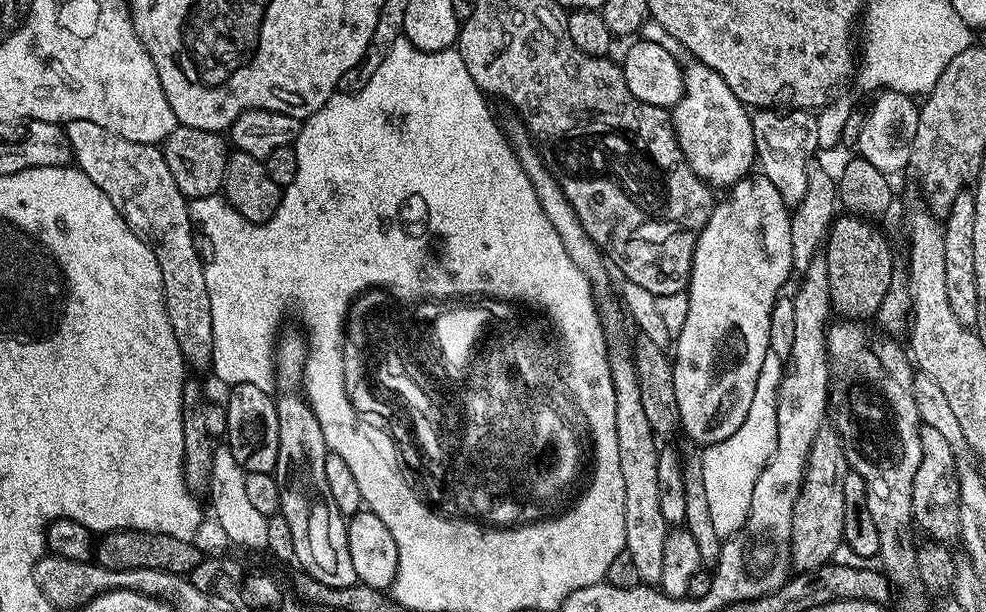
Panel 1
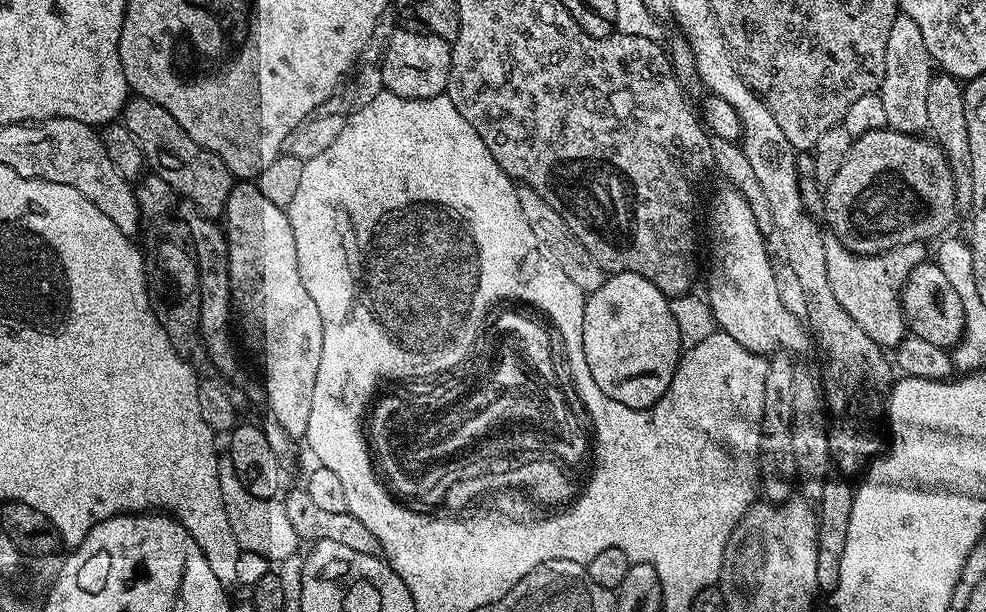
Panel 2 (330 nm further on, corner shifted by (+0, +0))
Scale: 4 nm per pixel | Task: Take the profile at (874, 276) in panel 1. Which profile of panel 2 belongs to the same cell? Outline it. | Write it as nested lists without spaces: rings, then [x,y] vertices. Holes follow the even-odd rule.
[[[887,126],[879,128],[878,130],[870,130],[866,134],[862,134],[853,139],[852,145],[850,146],[850,154],[846,154],[846,162],[842,162],[842,170],[838,170],[838,174],[834,174],[834,178],[823,189],[823,192],[824,216],[828,219],[829,230],[832,231],[829,233],[831,233],[842,246],[846,246],[846,250],[850,250],[859,256],[873,256],[879,252],[897,248],[900,244],[914,244],[932,239],[932,241],[935,241],[937,238],[943,237],[945,233],[951,229],[948,227],[955,222],[956,215],[958,215],[956,195],[954,194],[954,174],[950,170],[948,159],[944,151],[931,139],[911,136],[905,132],[896,132],[893,128]]]

